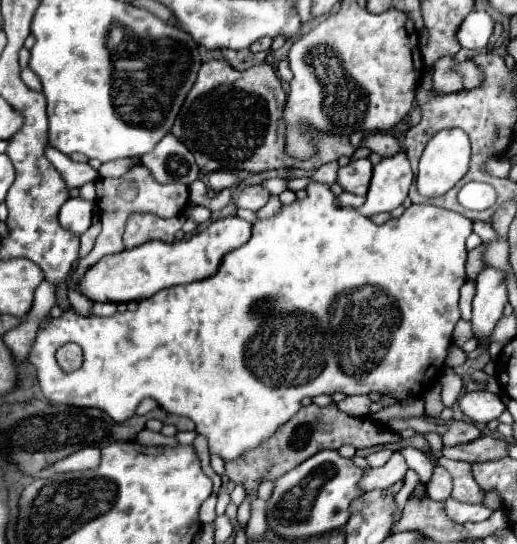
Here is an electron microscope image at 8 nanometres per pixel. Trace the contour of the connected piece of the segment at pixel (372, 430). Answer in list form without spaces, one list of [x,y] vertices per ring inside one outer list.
[[[330,403],[328,407],[308,405],[302,407],[288,423],[284,423],[268,441],[264,441],[260,447],[244,453],[240,459],[226,463],[226,477],[238,485],[242,485],[246,491],[254,491],[260,481],[274,481],[276,477],[284,475],[286,471],[294,469],[308,457],[316,455],[324,449],[340,449],[342,445],[352,445],[356,449],[366,449],[374,445],[394,443],[400,441],[396,433],[392,433],[386,427],[380,427],[370,417],[352,417],[338,409],[336,403]]]

